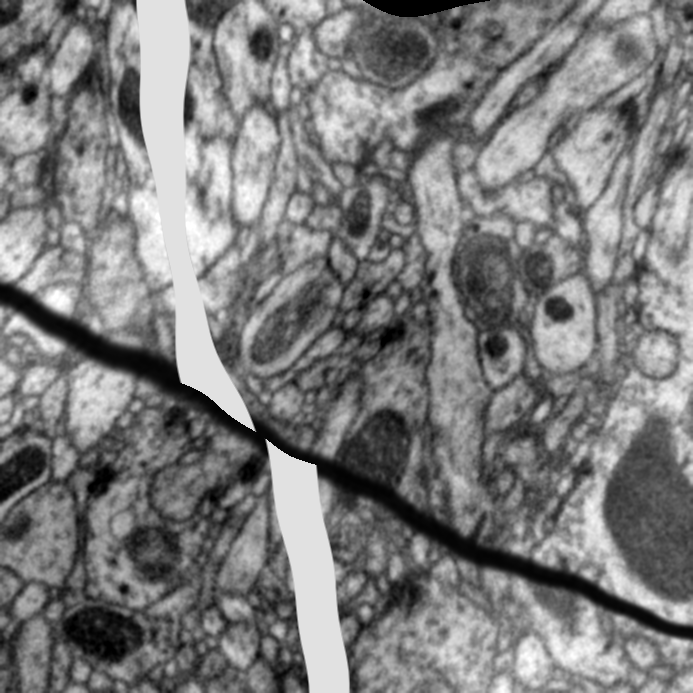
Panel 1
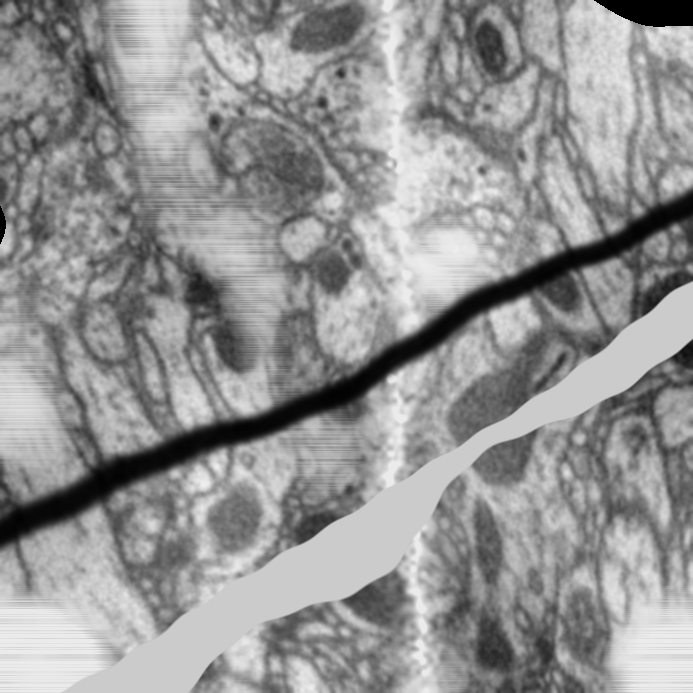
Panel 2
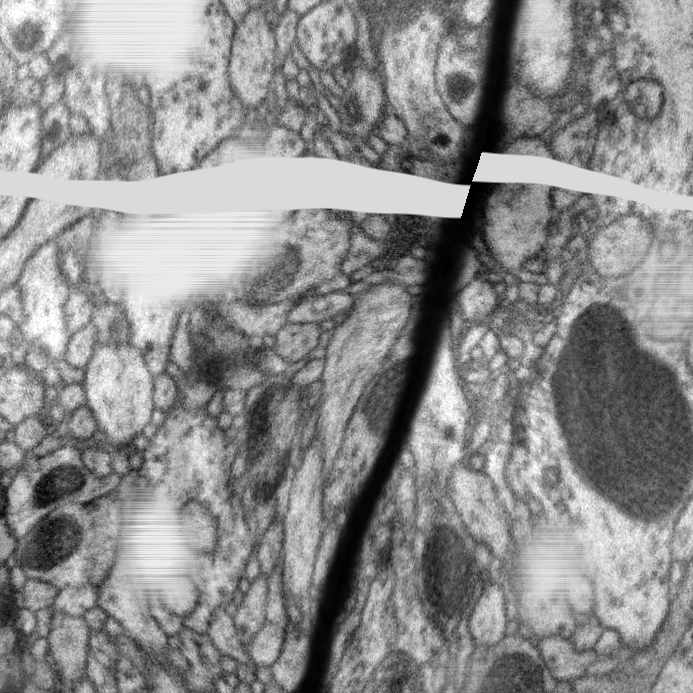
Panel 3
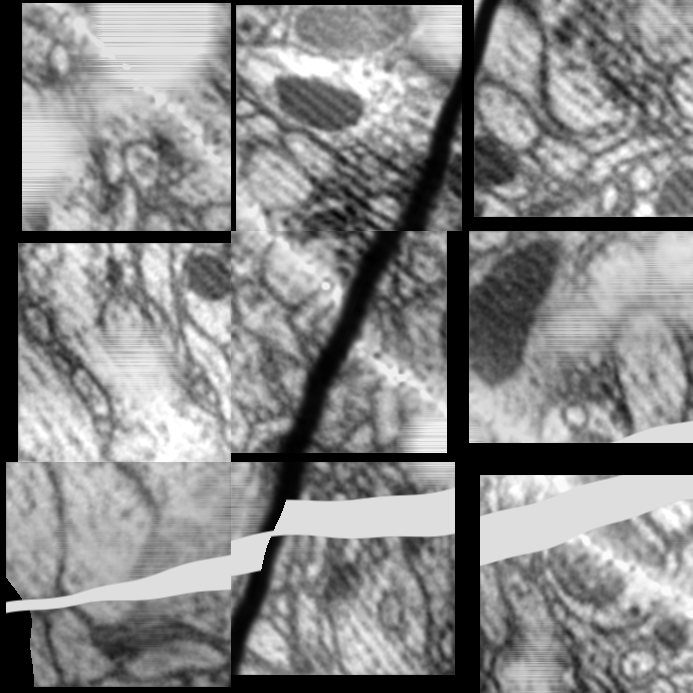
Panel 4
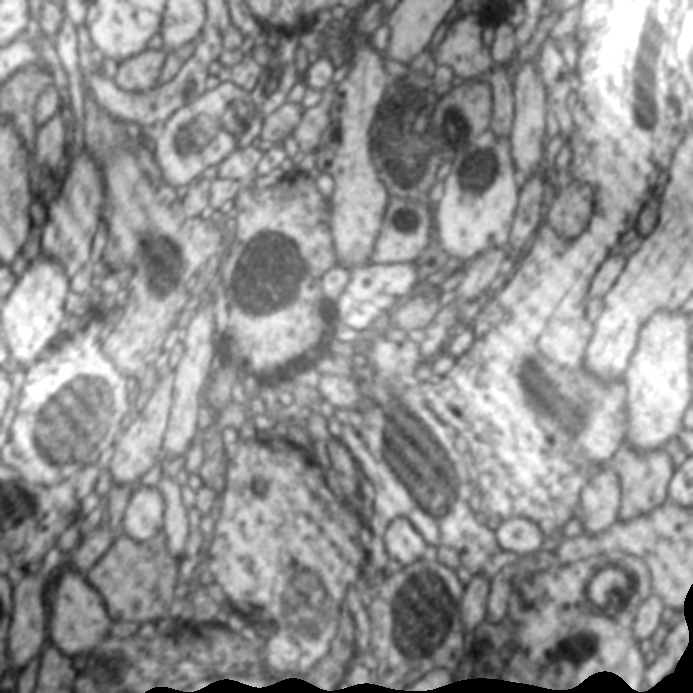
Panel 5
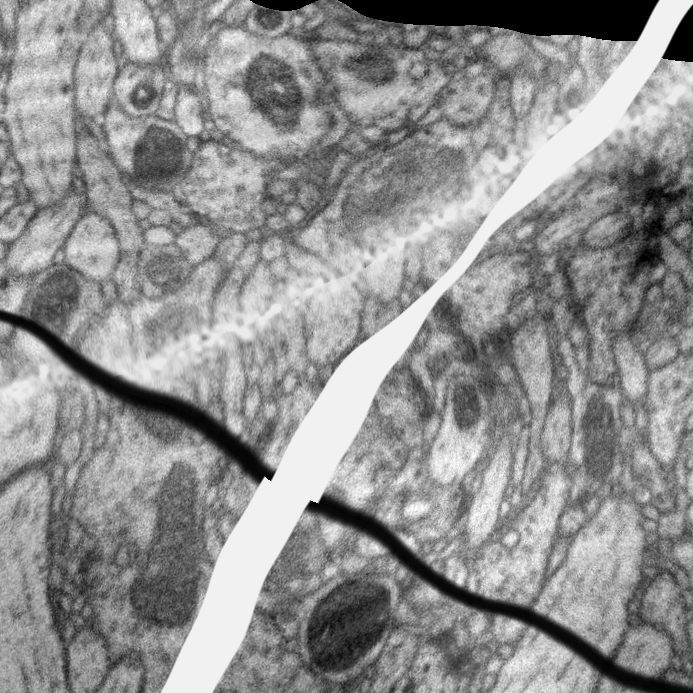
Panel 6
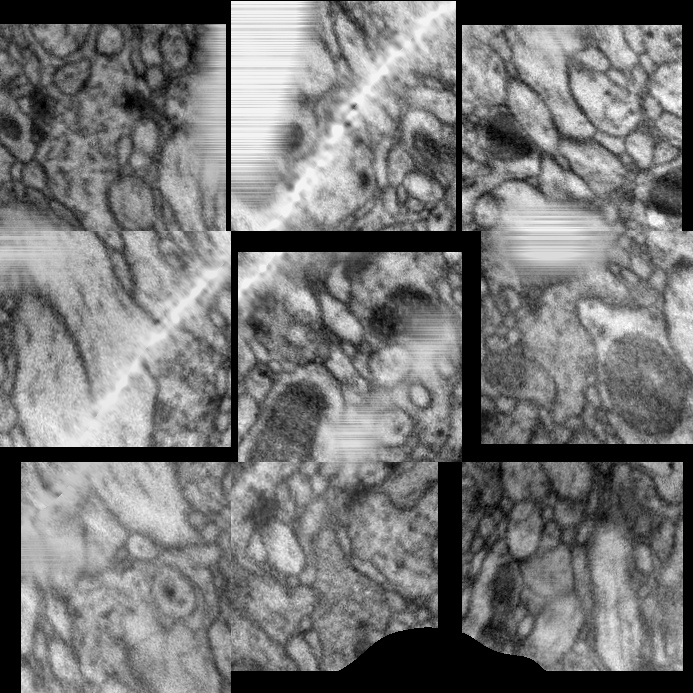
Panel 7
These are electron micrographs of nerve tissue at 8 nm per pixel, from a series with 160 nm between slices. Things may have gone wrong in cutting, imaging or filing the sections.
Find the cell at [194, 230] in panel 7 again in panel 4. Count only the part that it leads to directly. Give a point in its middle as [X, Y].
[155, 262]

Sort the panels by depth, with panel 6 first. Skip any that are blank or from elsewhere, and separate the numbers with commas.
6, 2, 7, 4, 5, 1, 3

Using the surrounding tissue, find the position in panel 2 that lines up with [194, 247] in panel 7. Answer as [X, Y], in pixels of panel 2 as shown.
[156, 407]

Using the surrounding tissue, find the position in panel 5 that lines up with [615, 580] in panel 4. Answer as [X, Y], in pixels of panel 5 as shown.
[48, 454]

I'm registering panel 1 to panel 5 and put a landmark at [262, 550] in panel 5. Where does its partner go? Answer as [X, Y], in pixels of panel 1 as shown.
[392, 683]

